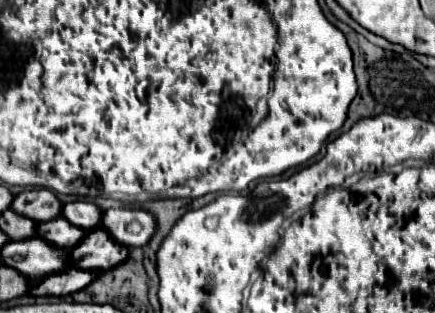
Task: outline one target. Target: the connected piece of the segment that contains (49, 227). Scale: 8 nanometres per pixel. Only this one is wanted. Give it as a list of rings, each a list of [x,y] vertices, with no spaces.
[[[59,216],[55,220],[41,222],[37,226],[37,236],[43,236],[51,244],[57,244],[61,248],[71,250],[71,248],[75,248],[85,238],[85,230],[69,224],[63,216]]]

